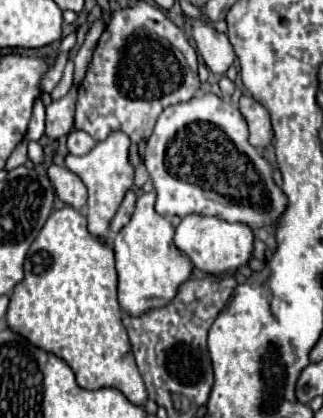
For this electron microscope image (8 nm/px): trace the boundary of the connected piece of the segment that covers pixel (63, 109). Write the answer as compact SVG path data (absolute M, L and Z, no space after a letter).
M73 85L63 99L53 101L47 107L47 127L45 127L47 137L59 139L59 137L69 135L73 131L73 127L75 127L75 105L77 105L77 87Z

